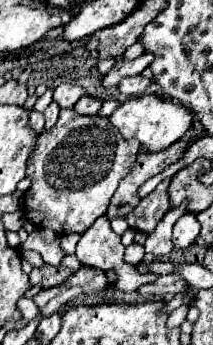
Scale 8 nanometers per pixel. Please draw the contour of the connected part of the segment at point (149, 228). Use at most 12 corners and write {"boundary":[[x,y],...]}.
{"boundary":[[169,180],[127,214],[133,230],[153,232],[169,210]]}

